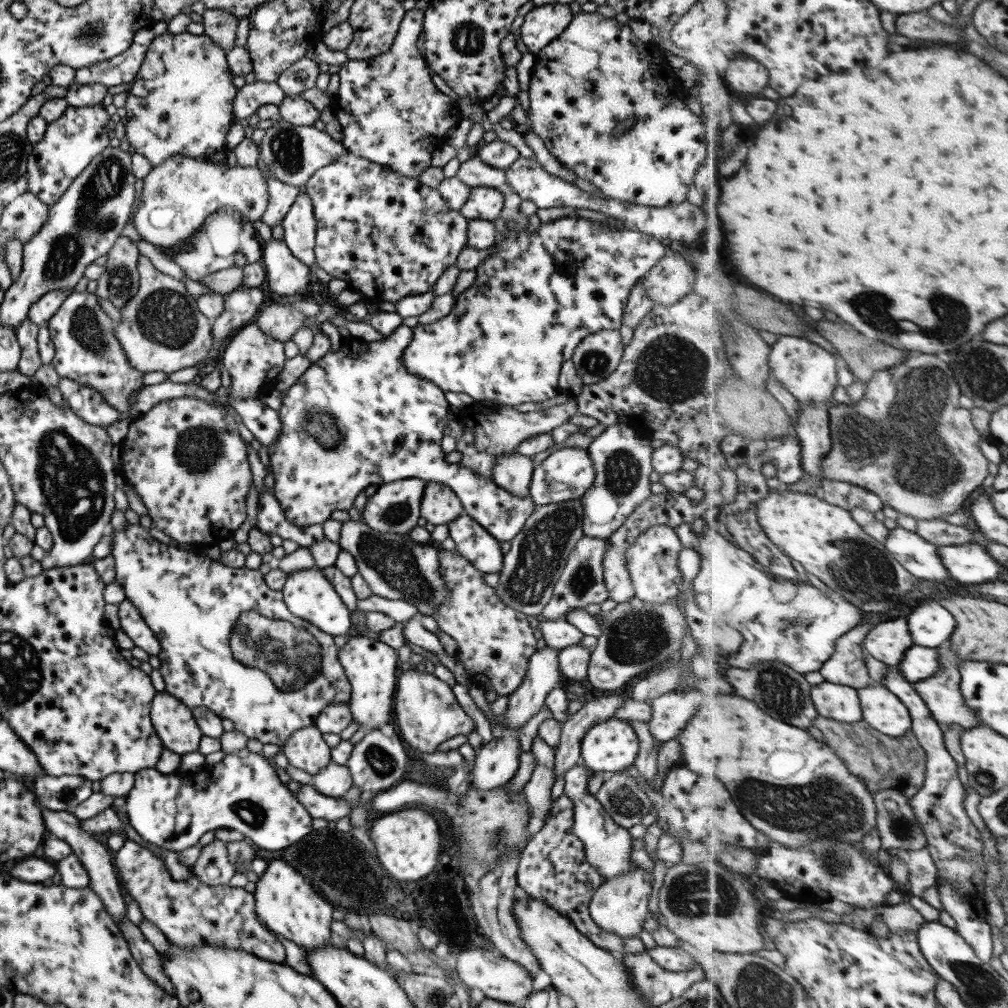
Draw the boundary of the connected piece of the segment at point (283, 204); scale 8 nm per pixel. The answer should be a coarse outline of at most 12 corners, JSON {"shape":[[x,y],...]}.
{"shape":[[270,176],[267,208],[260,222],[271,228],[293,204],[297,186]]}

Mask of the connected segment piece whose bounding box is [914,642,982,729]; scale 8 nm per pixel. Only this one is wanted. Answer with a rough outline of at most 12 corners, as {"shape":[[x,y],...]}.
{"shape":[[939,648],[943,670],[914,683],[935,718],[982,726],[961,691],[960,658]]}

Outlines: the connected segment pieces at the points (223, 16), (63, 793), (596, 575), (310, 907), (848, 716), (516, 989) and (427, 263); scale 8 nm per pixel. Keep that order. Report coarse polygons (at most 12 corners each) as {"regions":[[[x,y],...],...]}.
{"regions":[[[205,9],[202,26],[219,48],[233,46],[237,17]],[[37,776],[34,799],[69,811],[91,796],[81,776]],[[582,535],[541,609],[557,620],[607,600],[606,540]],[[285,860],[257,880],[256,915],[311,952],[334,908]],[[823,681],[811,696],[819,716],[864,720],[858,689]],[[481,948],[457,952],[467,988],[513,1003],[533,990],[527,970]],[[345,150],[305,183],[314,263],[367,305],[467,248],[437,189]]]}

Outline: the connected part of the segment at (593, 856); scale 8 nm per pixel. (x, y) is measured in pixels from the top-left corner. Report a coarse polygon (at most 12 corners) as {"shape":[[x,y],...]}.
{"shape":[[579,758],[565,772],[571,833],[602,881],[635,865],[633,838],[586,789]]}

